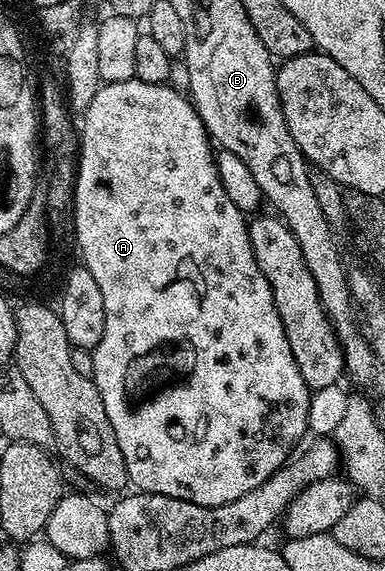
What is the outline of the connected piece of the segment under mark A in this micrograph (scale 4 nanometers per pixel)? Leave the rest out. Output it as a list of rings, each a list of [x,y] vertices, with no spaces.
[[[133,79],[101,84],[98,95],[90,99],[90,107],[82,114],[82,124],[78,129],[80,148],[76,170],[74,241],[77,246],[80,244],[83,268],[94,275],[98,288],[102,290],[102,304],[106,306],[106,331],[102,331],[102,339],[92,350],[94,371],[91,379],[98,387],[98,395],[102,395],[102,407],[106,407],[110,427],[114,427],[114,439],[118,439],[118,447],[122,447],[129,482],[142,493],[170,495],[174,499],[218,507],[234,503],[234,499],[246,495],[246,491],[254,491],[254,487],[266,483],[266,479],[270,479],[270,475],[293,456],[304,433],[309,432],[310,390],[306,379],[302,379],[302,371],[298,371],[298,363],[294,363],[290,339],[286,339],[282,319],[278,319],[278,307],[274,307],[270,283],[266,283],[266,275],[262,275],[262,267],[258,267],[258,259],[254,257],[246,214],[234,207],[230,195],[226,195],[226,187],[222,187],[222,179],[218,177],[214,145],[208,130],[191,100],[172,88],[171,84],[155,85]]]

